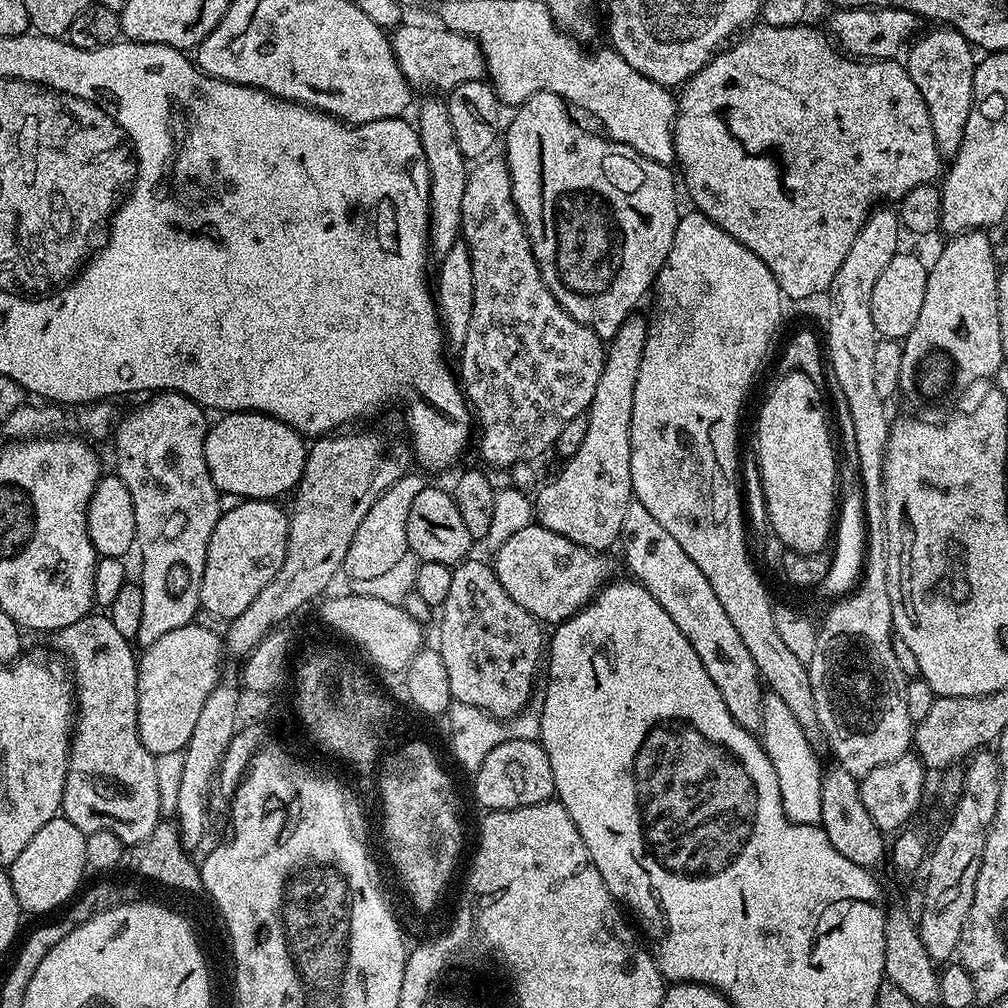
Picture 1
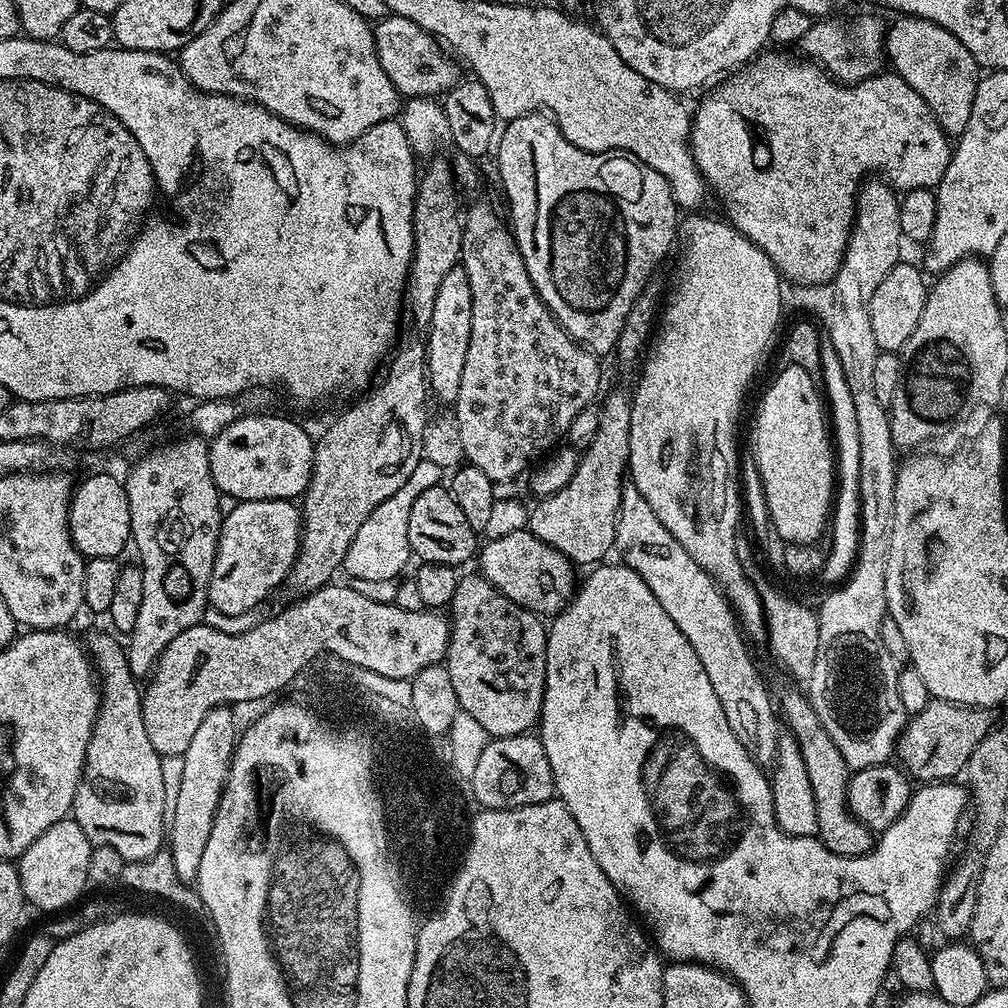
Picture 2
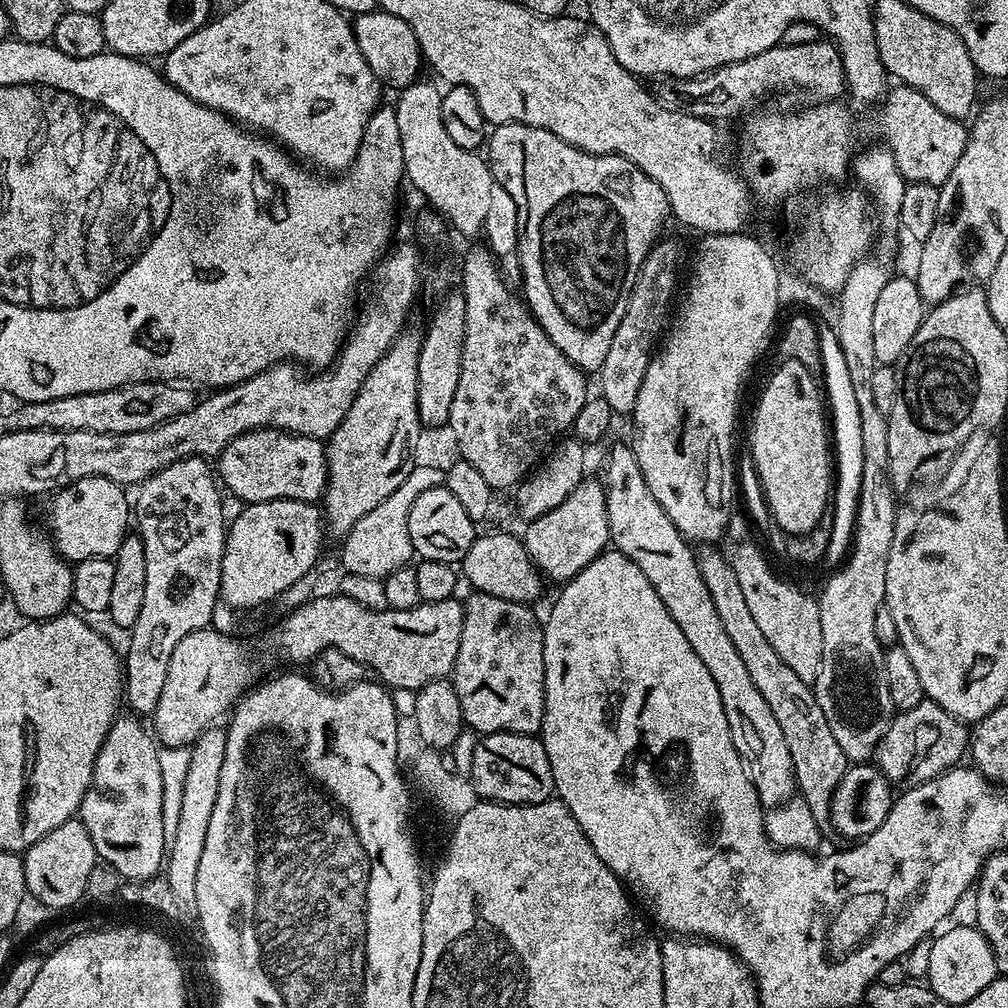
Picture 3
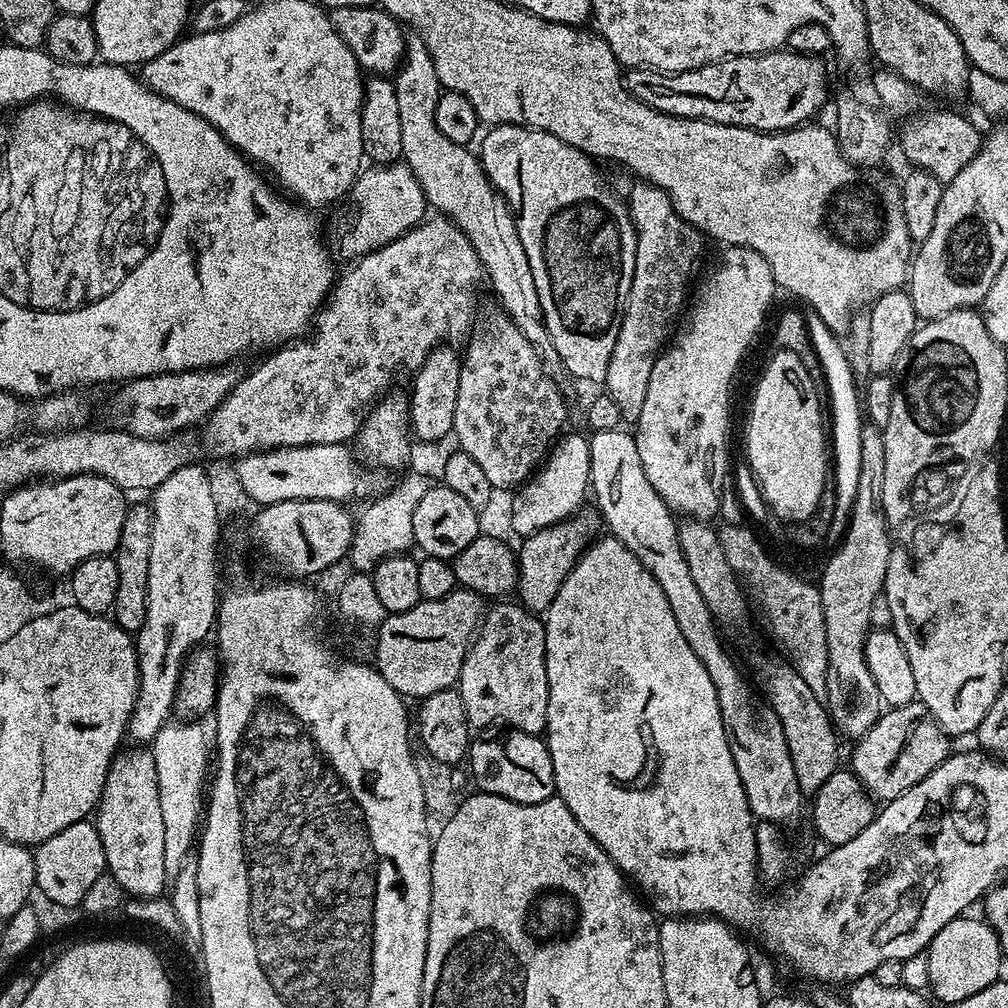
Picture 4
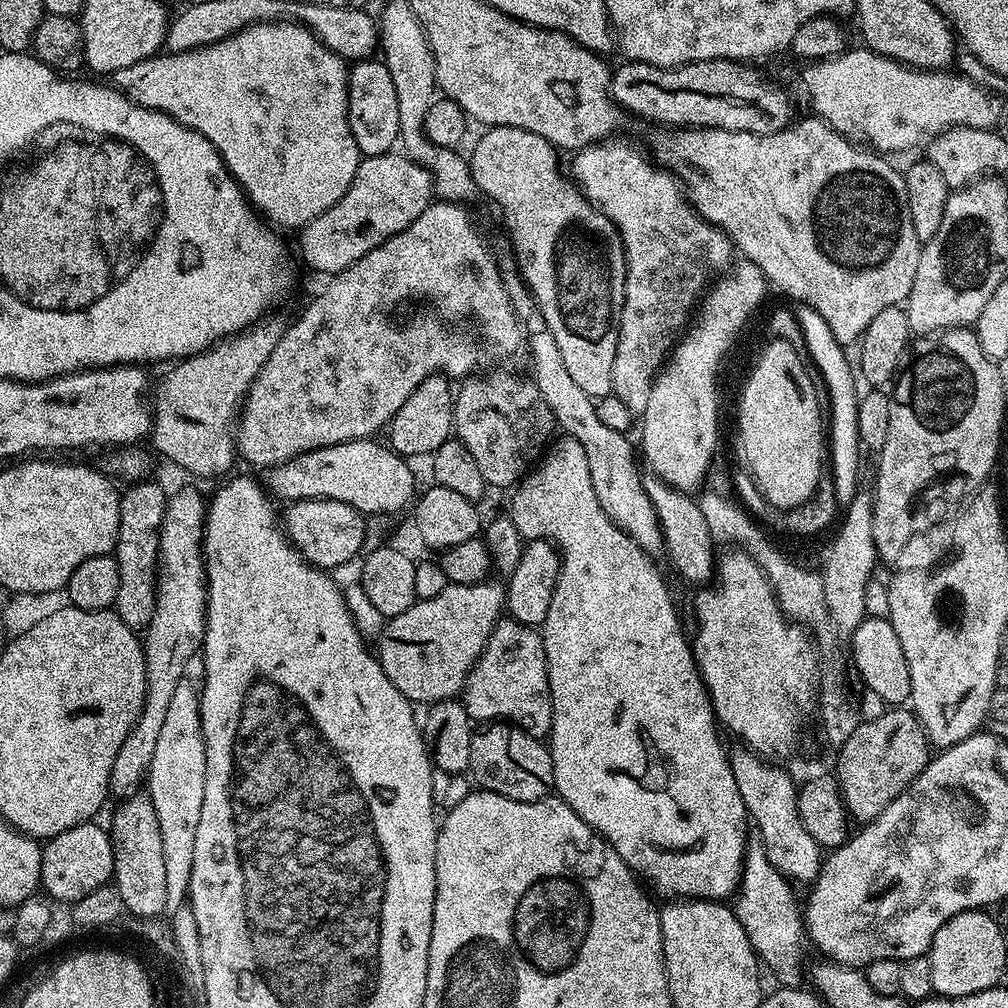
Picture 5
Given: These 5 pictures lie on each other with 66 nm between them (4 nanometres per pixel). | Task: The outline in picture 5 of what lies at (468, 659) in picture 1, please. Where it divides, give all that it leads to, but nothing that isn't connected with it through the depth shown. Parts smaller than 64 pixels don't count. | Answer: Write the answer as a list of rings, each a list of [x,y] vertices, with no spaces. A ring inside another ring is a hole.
[[[500,619],[464,683],[462,703],[473,721],[507,722],[531,736],[547,737],[552,731],[552,695],[543,635],[517,620]]]

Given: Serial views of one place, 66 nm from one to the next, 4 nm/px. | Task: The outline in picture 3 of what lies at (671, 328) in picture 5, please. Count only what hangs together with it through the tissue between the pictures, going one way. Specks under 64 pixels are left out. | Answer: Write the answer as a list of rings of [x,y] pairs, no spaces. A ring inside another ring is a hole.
[[[661,239],[648,251],[646,262],[630,294],[626,314],[622,314],[622,322],[618,322],[618,330],[614,330],[614,338],[610,341],[606,362],[602,362],[598,373],[599,395],[604,396],[606,402],[610,402],[610,410],[617,417],[627,417],[636,408],[638,390],[642,390],[642,378],[646,378],[646,366],[652,360],[654,349],[669,323],[670,313],[674,308],[672,295],[676,292],[676,279],[679,276],[680,248],[672,240]]]

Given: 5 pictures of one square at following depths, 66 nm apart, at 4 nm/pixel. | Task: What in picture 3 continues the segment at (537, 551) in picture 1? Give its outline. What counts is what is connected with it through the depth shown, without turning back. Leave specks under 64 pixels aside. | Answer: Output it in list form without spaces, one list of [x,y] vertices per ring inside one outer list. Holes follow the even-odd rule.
[[[488,532],[477,535],[476,541],[464,555],[462,576],[469,580],[477,592],[494,594],[494,598],[506,598],[519,604],[531,605],[532,600],[540,596],[542,573],[524,548],[524,541],[519,535],[511,536],[508,532]]]

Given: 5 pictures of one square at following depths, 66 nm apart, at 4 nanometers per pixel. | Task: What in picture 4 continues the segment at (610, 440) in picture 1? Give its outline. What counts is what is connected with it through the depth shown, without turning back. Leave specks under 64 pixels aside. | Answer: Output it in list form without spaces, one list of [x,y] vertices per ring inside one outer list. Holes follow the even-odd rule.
[[[584,510],[569,519],[561,520],[559,524],[551,524],[548,528],[527,533],[523,537],[524,545],[518,548],[520,565],[518,600],[529,612],[547,613],[562,582],[572,573],[572,567],[580,561],[584,549],[593,543],[594,537],[597,535],[597,533],[595,534],[596,524],[598,528],[597,513]]]

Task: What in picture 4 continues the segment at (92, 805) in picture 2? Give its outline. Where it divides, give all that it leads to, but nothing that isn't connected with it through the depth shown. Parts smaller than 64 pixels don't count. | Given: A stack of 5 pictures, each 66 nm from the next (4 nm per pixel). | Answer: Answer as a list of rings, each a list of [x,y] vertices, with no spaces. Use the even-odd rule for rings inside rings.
[[[128,746],[117,751],[108,768],[100,802],[94,813],[94,823],[102,838],[106,854],[106,872],[122,886],[129,897],[159,897],[165,891],[166,853],[164,853],[164,824],[162,806],[158,803],[158,770],[154,770],[154,754],[144,746]]]

